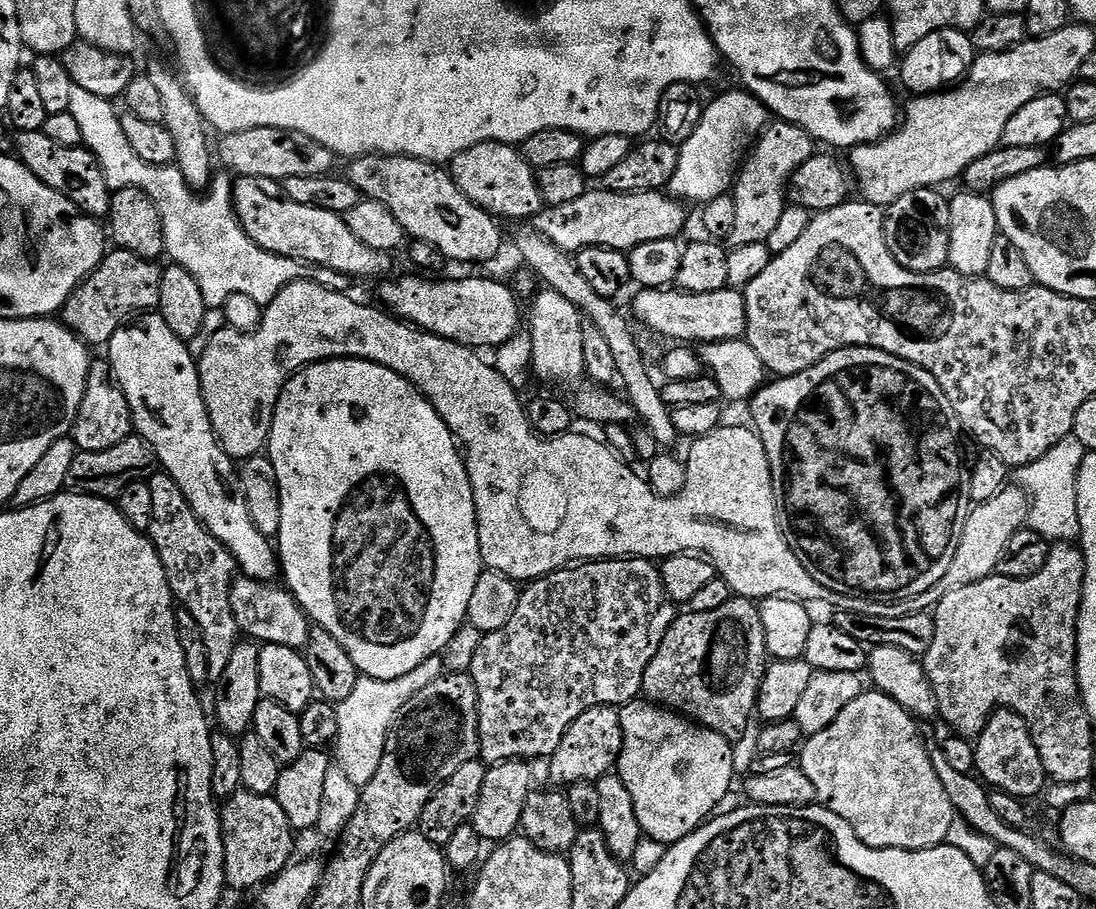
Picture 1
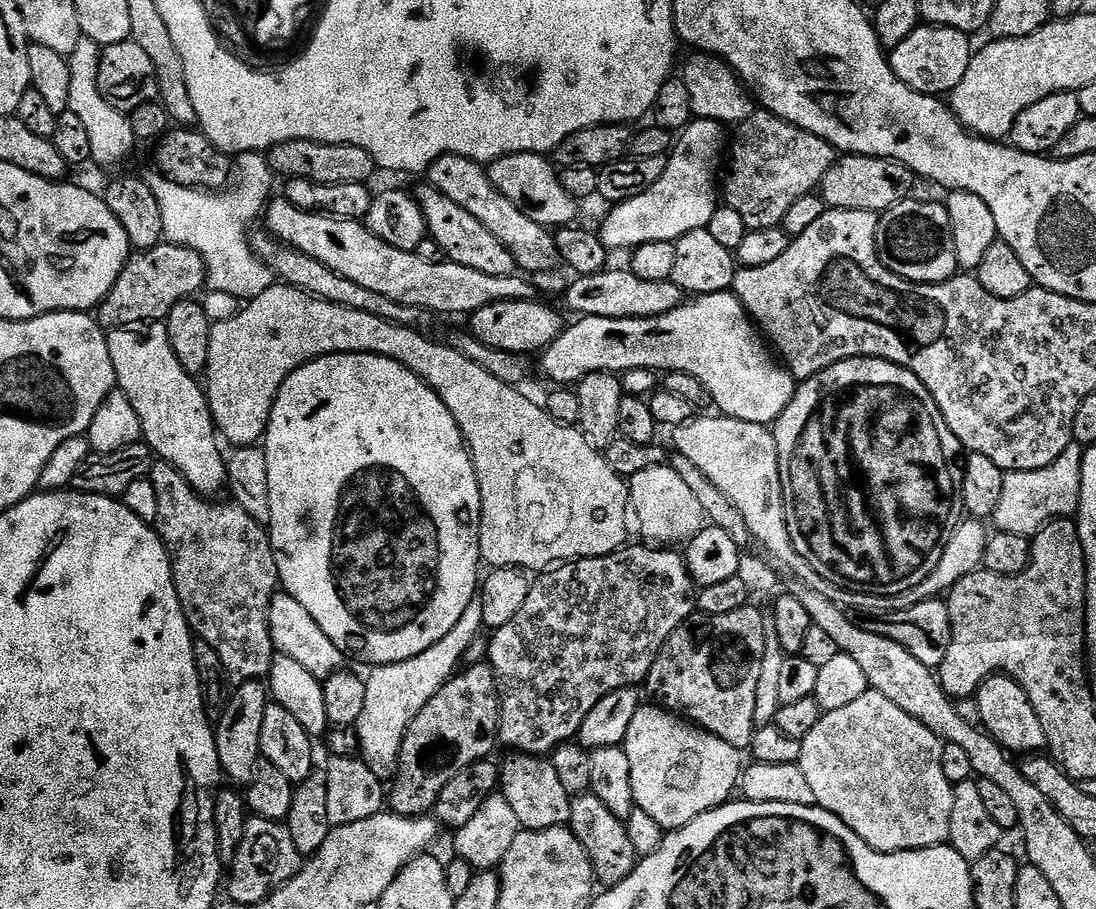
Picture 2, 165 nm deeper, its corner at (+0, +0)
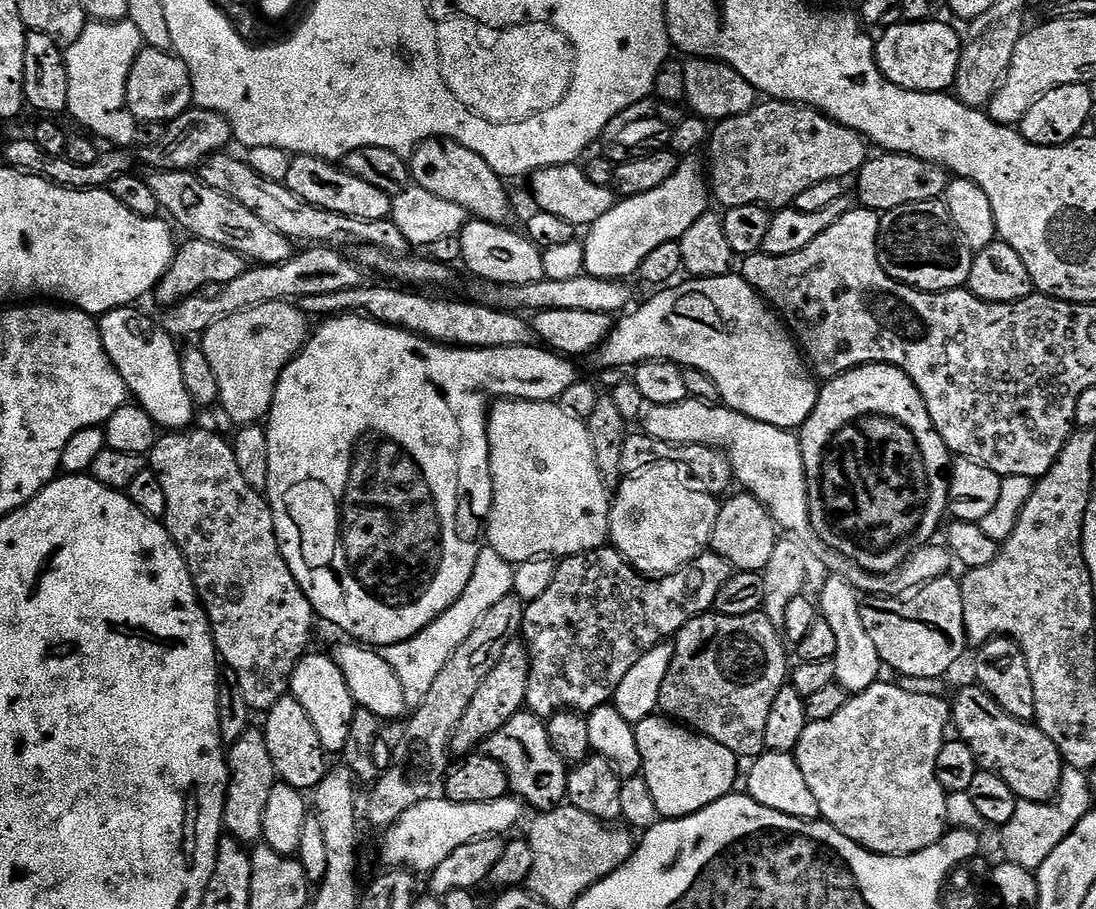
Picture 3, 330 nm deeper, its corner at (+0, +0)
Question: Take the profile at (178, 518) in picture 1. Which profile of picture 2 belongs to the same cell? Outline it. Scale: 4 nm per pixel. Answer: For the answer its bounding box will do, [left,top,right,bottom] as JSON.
[150,462,280,681]

